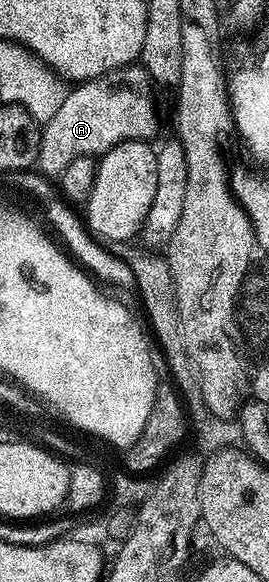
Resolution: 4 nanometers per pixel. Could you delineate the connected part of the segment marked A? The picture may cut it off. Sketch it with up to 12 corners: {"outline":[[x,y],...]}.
{"outline":[[138,64],[69,89],[41,129],[54,178],[158,130]]}

